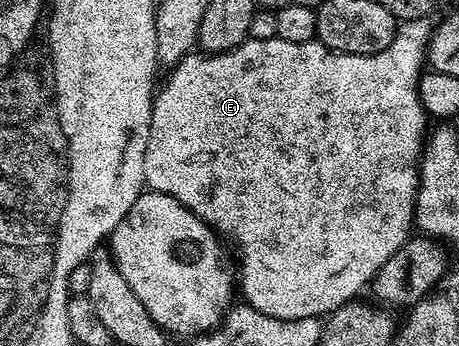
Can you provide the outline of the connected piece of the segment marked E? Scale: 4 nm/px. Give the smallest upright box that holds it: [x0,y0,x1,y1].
[144,18,433,320]

